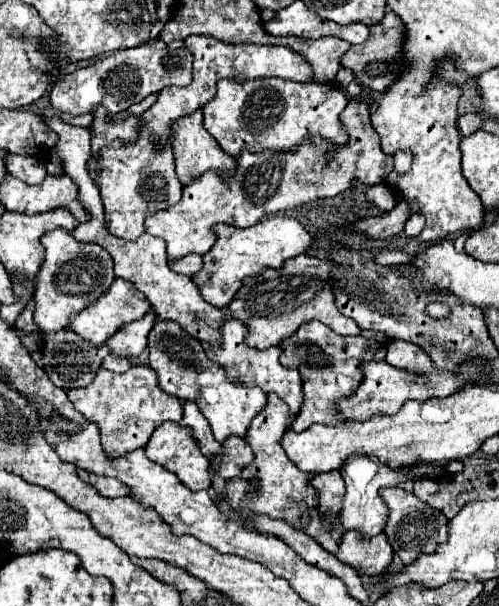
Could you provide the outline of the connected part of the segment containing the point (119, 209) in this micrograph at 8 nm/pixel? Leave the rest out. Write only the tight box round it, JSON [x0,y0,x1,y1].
[87,36,311,240]

